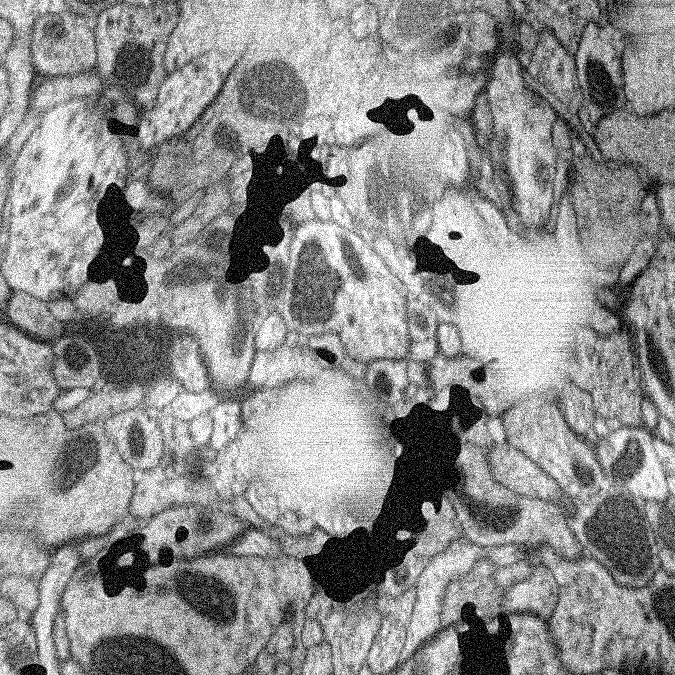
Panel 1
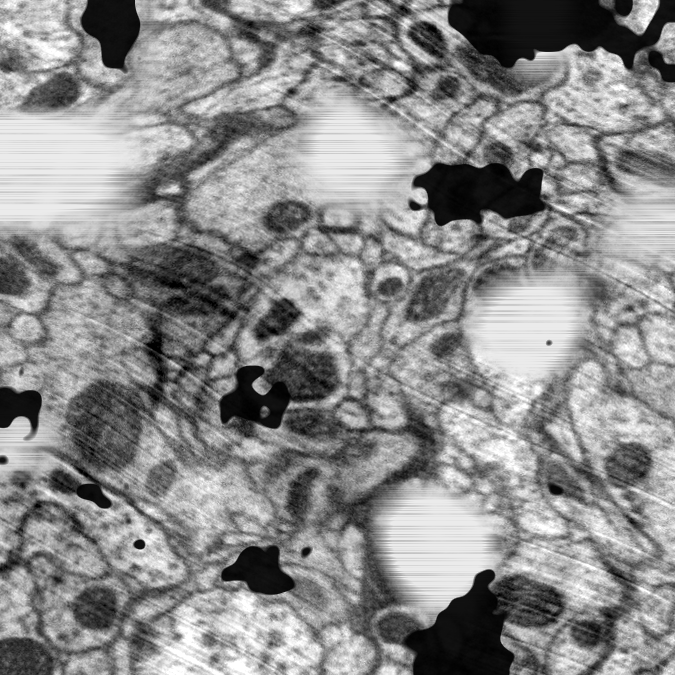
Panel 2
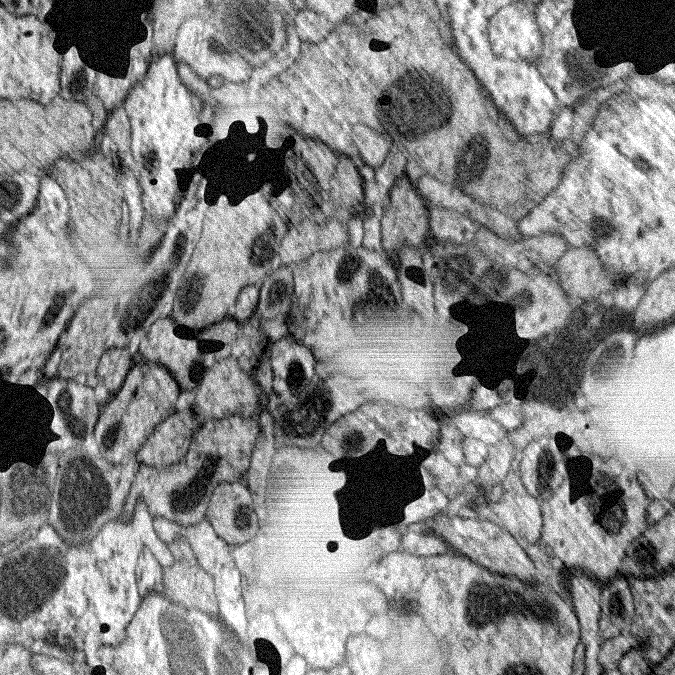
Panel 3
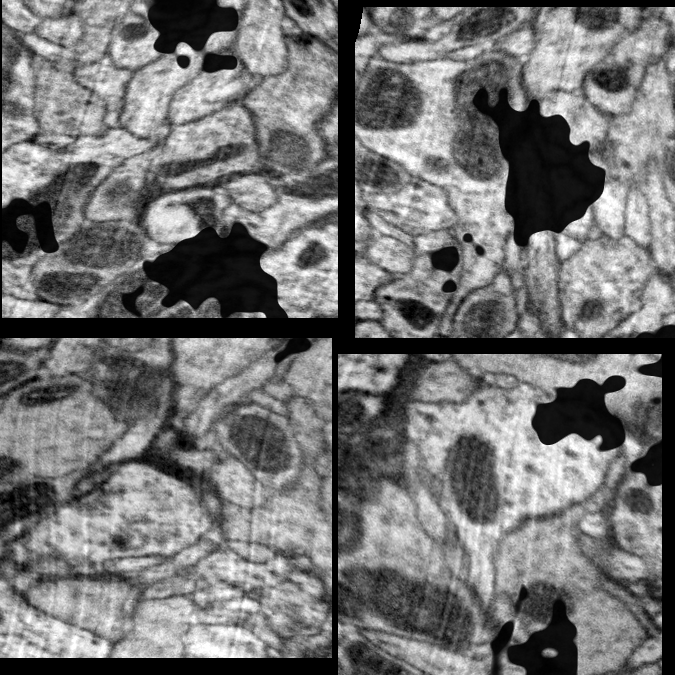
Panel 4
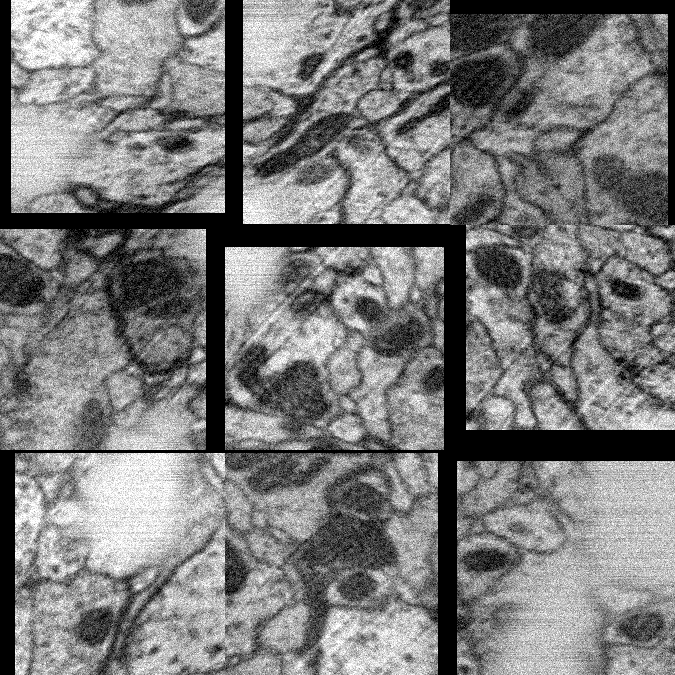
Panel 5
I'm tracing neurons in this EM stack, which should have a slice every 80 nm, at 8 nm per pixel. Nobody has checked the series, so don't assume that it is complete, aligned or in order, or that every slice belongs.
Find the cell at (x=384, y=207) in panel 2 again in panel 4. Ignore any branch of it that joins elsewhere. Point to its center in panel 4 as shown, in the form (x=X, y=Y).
(x=259, y=43)

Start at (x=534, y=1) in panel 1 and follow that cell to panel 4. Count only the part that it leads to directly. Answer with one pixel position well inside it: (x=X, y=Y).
(x=297, y=607)

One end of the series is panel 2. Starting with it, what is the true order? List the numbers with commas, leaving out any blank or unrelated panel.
2, 1, 3, 5, 4

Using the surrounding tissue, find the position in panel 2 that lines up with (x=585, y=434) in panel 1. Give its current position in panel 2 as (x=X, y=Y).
(x=406, y=80)

